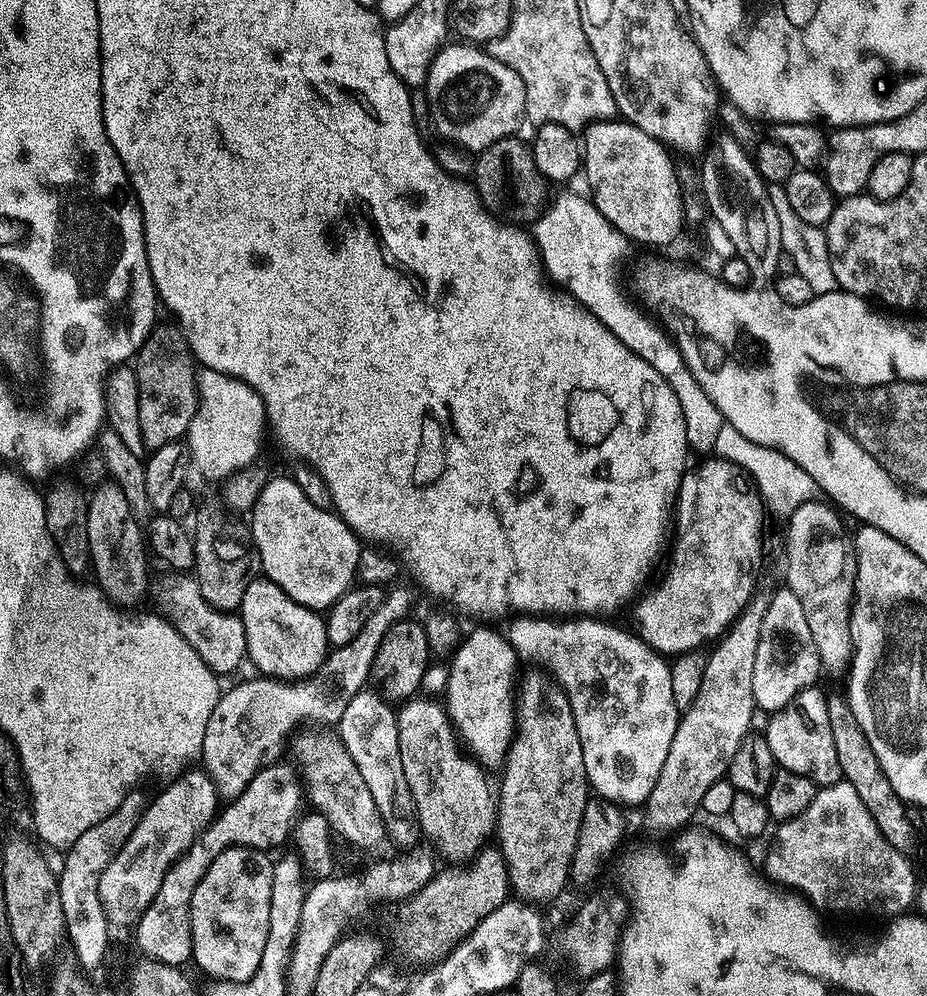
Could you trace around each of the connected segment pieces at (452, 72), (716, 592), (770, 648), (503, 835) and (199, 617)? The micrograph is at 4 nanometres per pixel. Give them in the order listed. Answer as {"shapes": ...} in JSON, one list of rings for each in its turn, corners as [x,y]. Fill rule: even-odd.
{"shapes":[[[[456,43],[441,48],[428,68],[428,80],[422,85],[428,99],[428,120],[442,139],[453,140],[458,147],[479,154],[494,142],[513,135],[520,119],[525,119],[524,83],[516,71],[498,62],[483,47]]],[[[719,458],[701,460],[704,461],[697,468],[692,466],[685,471],[676,495],[674,531],[670,536],[672,553],[668,556],[664,577],[653,592],[646,593],[637,602],[632,612],[640,627],[640,639],[665,658],[692,654],[700,650],[703,644],[711,645],[719,640],[740,617],[740,611],[752,599],[757,587],[756,567],[760,564],[760,539],[764,536],[766,505],[739,466]]],[[[787,586],[769,595],[766,606],[766,618],[762,618],[762,634],[758,634],[758,655],[754,657],[754,702],[757,709],[766,713],[780,712],[802,690],[813,687],[816,678],[822,673],[822,663],[818,654],[818,646],[810,635],[810,625],[806,622],[806,613],[802,610],[802,602],[794,595],[794,590]]],[[[532,666],[529,669],[525,676],[523,673],[519,677],[518,683],[514,688],[514,735],[504,757],[502,765],[504,777],[500,780],[500,788],[498,784],[494,836],[500,839],[498,847],[508,867],[508,882],[511,891],[517,897],[525,898],[527,901],[540,902],[536,900],[552,900],[564,887],[569,887],[571,859],[574,858],[574,850],[578,844],[579,827],[582,826],[583,811],[586,810],[586,804],[590,799],[590,785],[586,778],[586,762],[582,762],[582,742],[578,738],[578,726],[574,726],[574,710],[570,710],[570,698],[552,673],[545,671],[539,666]]],[[[180,578],[176,589],[172,592],[172,600],[181,608],[178,627],[180,633],[194,646],[194,650],[210,666],[210,670],[217,674],[232,672],[248,655],[246,646],[246,630],[242,626],[239,615],[235,611],[215,608],[202,596],[202,590],[195,578]]]]}

